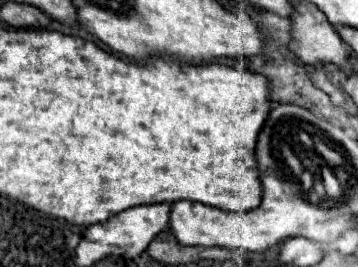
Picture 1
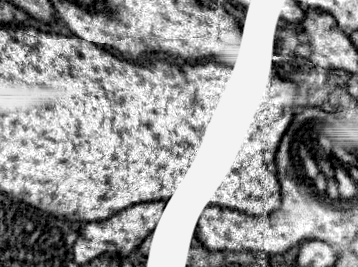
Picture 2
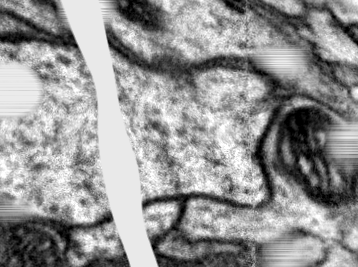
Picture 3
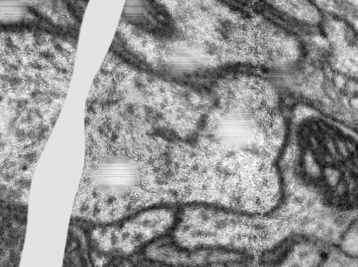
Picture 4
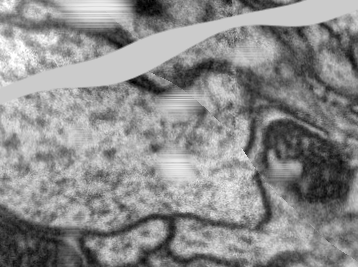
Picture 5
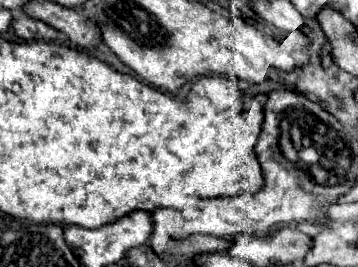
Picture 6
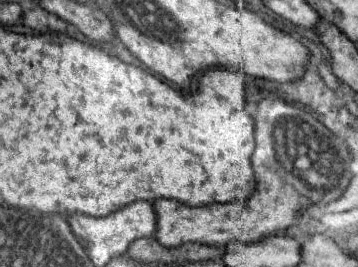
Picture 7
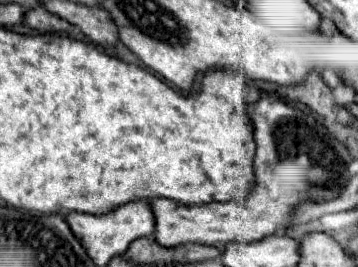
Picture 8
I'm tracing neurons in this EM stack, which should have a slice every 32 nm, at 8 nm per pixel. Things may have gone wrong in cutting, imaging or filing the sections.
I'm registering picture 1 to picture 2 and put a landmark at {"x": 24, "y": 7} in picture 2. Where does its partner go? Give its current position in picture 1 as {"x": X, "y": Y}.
{"x": 48, "y": 11}

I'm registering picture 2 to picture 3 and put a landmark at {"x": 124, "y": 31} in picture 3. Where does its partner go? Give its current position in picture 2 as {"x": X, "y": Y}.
{"x": 87, "y": 28}

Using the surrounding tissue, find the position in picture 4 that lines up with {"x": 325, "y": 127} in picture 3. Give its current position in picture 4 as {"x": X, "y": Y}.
{"x": 340, "y": 139}

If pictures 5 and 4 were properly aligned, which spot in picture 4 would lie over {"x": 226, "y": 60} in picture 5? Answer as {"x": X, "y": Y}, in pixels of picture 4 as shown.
{"x": 251, "y": 64}

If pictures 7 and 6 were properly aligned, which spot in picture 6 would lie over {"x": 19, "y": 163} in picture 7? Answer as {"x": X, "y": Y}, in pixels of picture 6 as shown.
{"x": 12, "y": 172}

